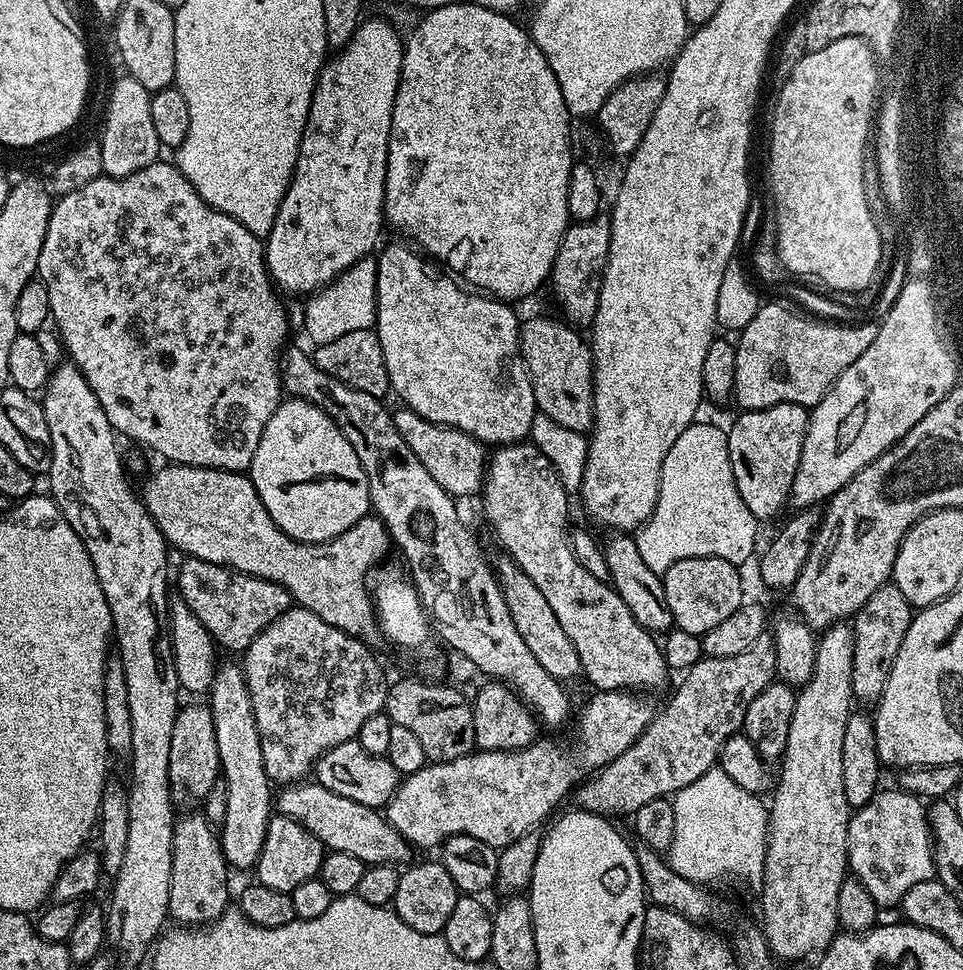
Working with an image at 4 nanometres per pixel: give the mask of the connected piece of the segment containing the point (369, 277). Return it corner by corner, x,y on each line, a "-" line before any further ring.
372,258
360,260
347,268
337,280
331,280
323,288
307,297
308,305
304,308
304,332
312,339
313,345
334,342
334,338
342,338
342,334
350,334
353,330
372,328
376,322
376,261

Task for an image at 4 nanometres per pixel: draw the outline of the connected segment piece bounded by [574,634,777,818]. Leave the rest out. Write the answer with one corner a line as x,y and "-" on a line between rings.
771,635
760,636
758,642
750,646
750,650
742,650
742,654
734,654
734,658
704,656
685,671
682,678
684,681
677,686
676,693
668,700
668,705
653,715
646,730
634,742
634,746
630,746
626,754
618,754
614,762
605,764
591,779
575,789
574,800
576,796
577,809
605,818
628,818
641,806
646,806
646,802
671,797
690,786
690,782
698,782
698,778
702,778
706,770
717,767
724,743
743,729
750,702
754,702
754,698
758,698
758,694
762,694
762,690
766,690
766,686
777,679

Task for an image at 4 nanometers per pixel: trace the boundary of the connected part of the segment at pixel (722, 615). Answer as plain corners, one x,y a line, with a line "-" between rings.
716,557
682,558
662,573
666,602
670,606
672,623
677,629
701,637
714,630
718,622
730,618
738,606
745,603
741,569

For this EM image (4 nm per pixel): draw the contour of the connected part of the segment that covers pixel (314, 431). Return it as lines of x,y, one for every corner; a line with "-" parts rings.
281,399
278,410
274,410
270,422
266,422
262,430
250,475
254,490
258,490
258,498
262,498
262,506
266,506
266,514
274,518
278,530
298,542
317,544
338,538
338,534
350,530
354,522
370,512
366,470
362,470
354,446
346,442
342,430
338,430
335,422
317,404
305,400

